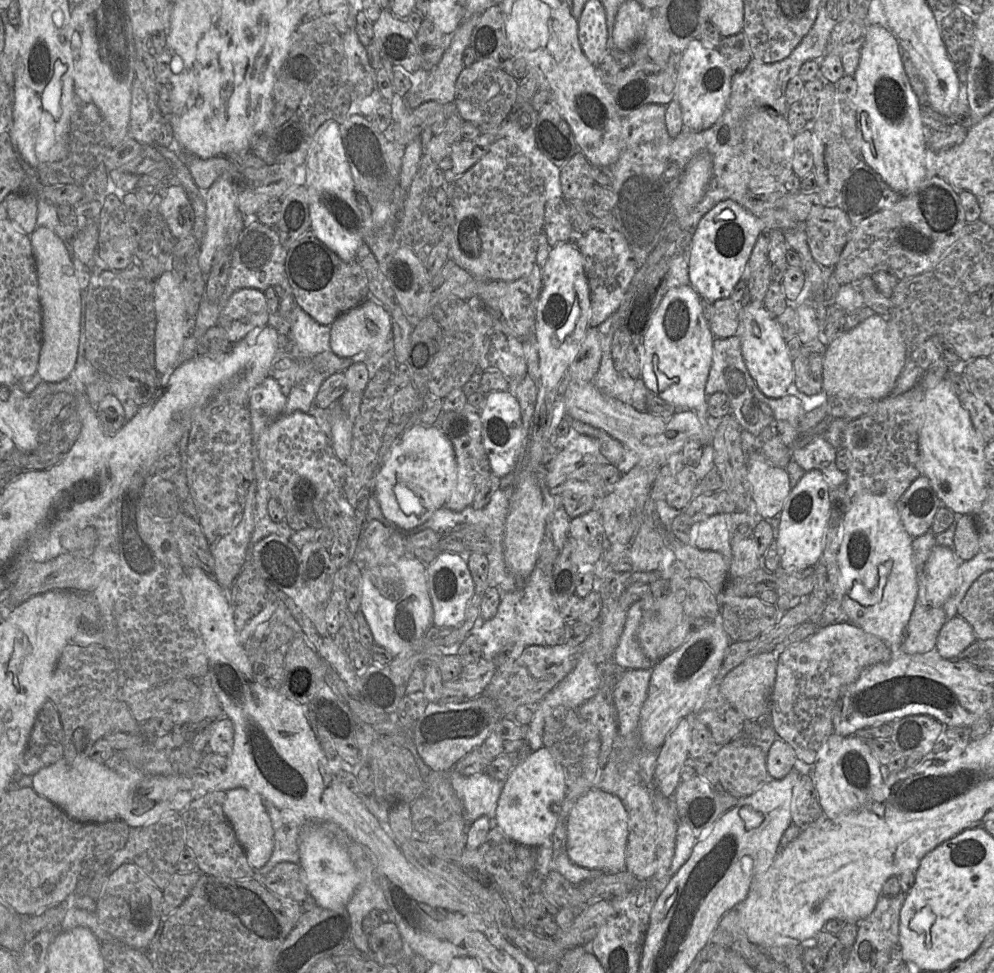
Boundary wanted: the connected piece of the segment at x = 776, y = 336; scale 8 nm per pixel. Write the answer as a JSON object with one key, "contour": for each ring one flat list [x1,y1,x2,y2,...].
{"contour":[[751,302,740,311,737,336,741,341,741,353,746,368,762,394,775,399,795,393,793,360,787,343,781,336,775,318,766,310,763,303]]}

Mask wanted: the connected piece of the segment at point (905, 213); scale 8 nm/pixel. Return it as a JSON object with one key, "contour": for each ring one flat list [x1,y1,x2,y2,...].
{"contour":[[942,178,924,179,916,191,905,194,894,206,854,226,833,270,840,286,881,271,901,281,935,267,957,242,967,223,959,193]]}

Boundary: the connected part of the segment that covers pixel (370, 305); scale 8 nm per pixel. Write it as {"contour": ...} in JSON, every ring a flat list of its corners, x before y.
{"contour":[[370,296,359,306,339,316,330,326,331,350,340,358,366,356,368,361,378,361,384,354,394,350,393,329,386,310]]}

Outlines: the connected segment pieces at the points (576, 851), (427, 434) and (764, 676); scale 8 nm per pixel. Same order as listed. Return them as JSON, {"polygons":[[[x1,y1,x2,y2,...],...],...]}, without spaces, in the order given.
{"polygons":[[[592,788,580,796,568,815,566,849,578,866,602,873,626,870,628,811,614,794]],[[414,425,385,456,375,476,373,494,385,518,408,533,445,507,456,482,457,465,451,443,437,426]],[[764,651,746,659,732,669,721,681,720,691,746,721,762,719,768,713,771,690,775,683,778,655]]]}

